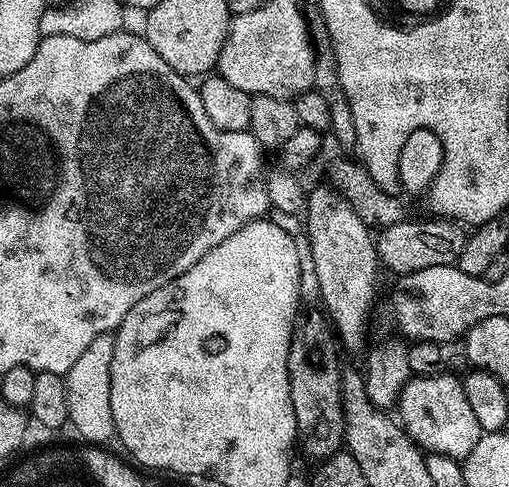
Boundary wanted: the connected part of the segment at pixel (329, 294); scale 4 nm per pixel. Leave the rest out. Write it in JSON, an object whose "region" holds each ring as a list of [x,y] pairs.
{"region":[[[331,187],[316,188],[307,193],[306,213],[308,212],[308,252],[312,255],[312,272],[316,275],[316,288],[320,291],[323,311],[333,329],[335,339],[344,348],[356,352],[363,349],[364,335],[368,332],[368,315],[372,312],[372,299],[376,296],[376,246],[373,233],[364,225],[340,192]]]}

